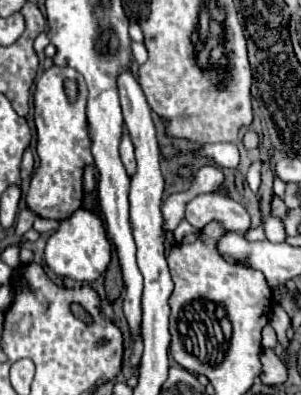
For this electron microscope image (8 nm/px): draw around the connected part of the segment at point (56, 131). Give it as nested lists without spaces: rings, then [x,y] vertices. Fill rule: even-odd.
[[[54,65],[44,71],[44,75],[36,81],[34,121],[38,131],[36,153],[40,157],[40,165],[32,175],[30,189],[26,195],[26,205],[38,217],[60,221],[70,217],[76,209],[82,207],[82,197],[84,197],[82,167],[92,163],[88,123],[86,123],[86,83],[76,69]],[[64,79],[78,81],[80,95],[76,103],[70,103],[66,99],[66,93],[62,89]]]

